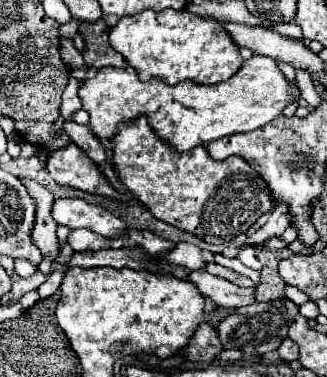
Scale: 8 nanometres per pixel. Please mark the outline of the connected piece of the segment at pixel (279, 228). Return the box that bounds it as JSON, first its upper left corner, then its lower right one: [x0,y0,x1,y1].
[244,205,290,247]

